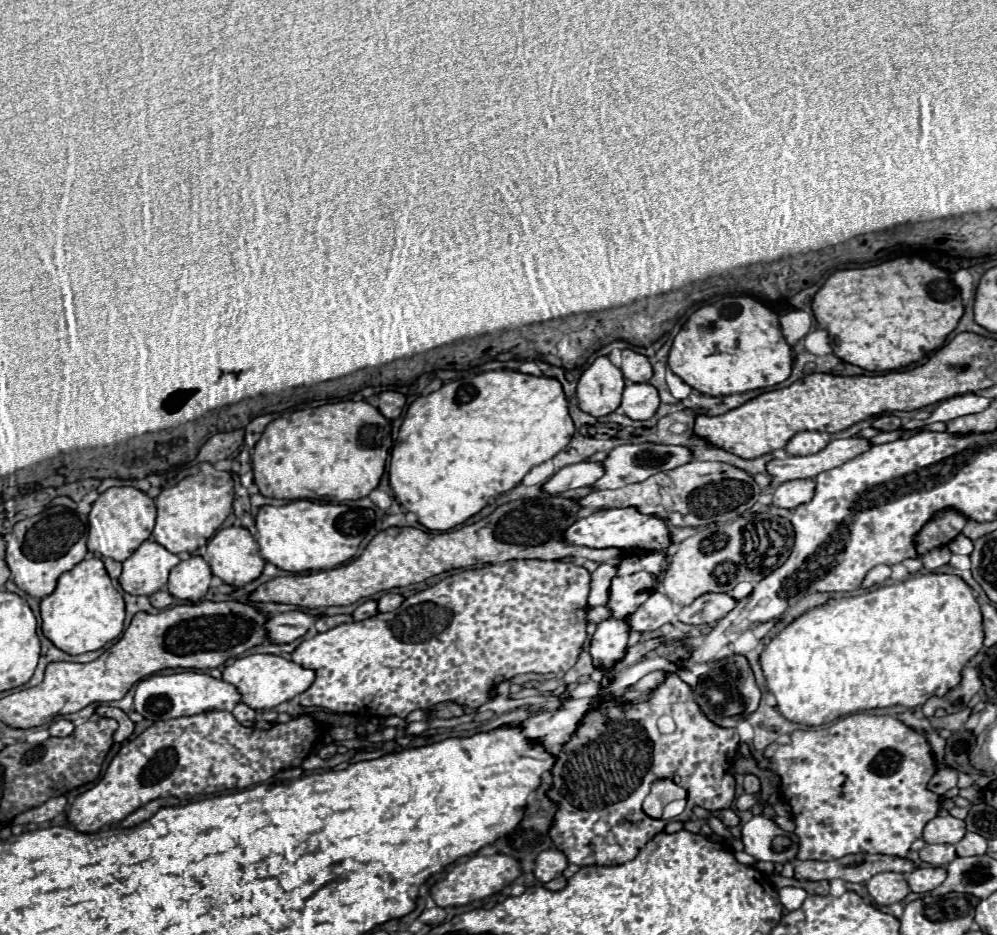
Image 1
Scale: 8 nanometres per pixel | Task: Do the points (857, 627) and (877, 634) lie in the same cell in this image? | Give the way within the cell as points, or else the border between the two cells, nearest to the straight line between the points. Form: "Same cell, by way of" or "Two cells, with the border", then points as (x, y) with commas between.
Same cell, by way of (877, 631)

